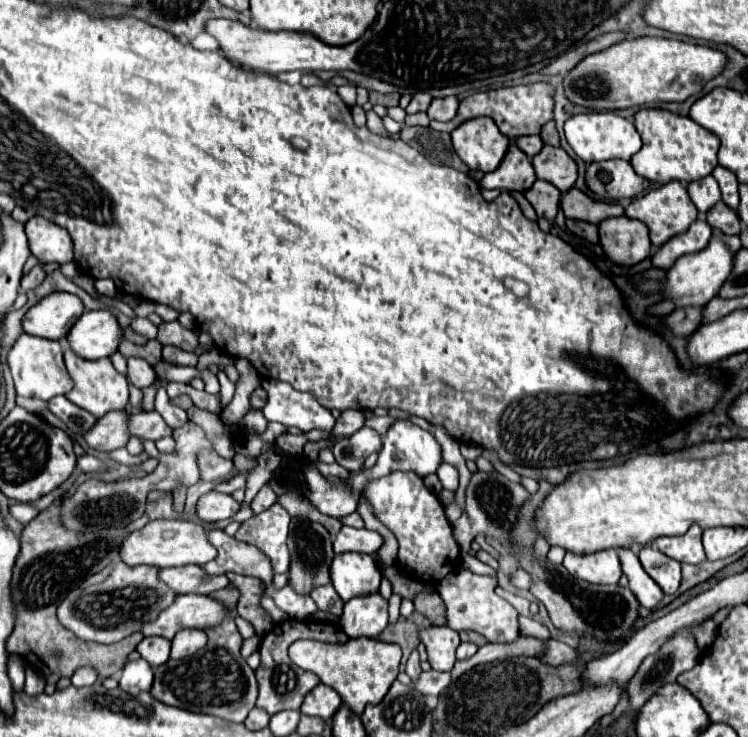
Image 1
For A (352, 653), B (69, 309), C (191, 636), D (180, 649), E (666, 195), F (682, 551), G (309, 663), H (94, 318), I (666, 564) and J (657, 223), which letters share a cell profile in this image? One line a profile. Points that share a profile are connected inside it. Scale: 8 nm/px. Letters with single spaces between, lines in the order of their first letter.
A G
B
C D
E J
F
H
I

